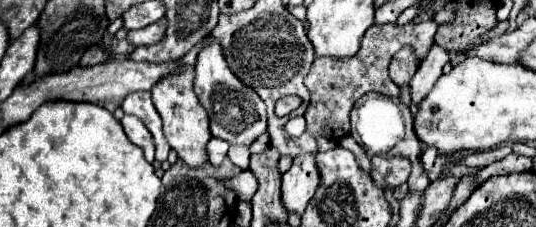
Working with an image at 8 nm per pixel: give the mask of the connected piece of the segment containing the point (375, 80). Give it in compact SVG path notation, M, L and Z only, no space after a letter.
M431 19L411 25L371 25L363 39L361 47L353 57L343 61L331 61L329 57L315 59L311 71L305 77L305 87L311 91L311 101L305 111L307 133L317 137L325 135L327 139L341 139L349 135L349 111L353 103L369 91L379 91L387 97L399 97L401 87L391 81L387 67L393 55L403 47L413 47L419 61L425 59L429 49L434 43L434 36L438 25Z

